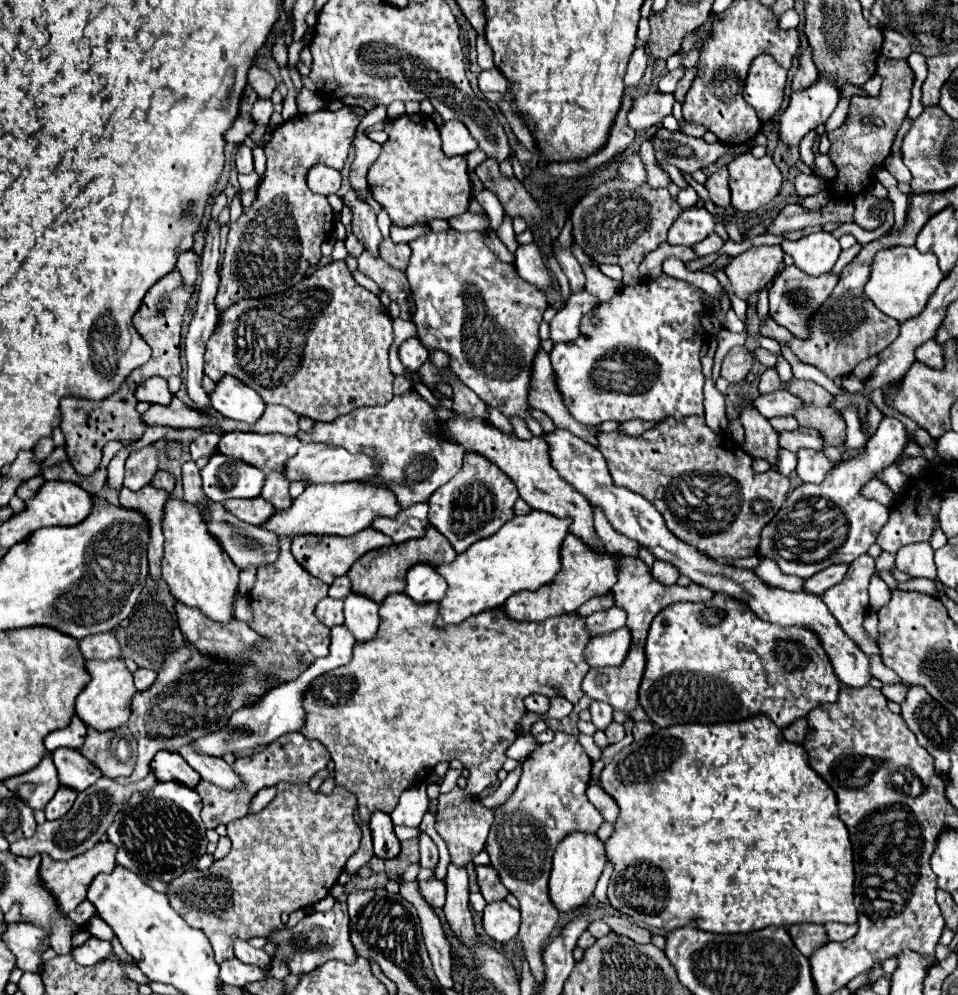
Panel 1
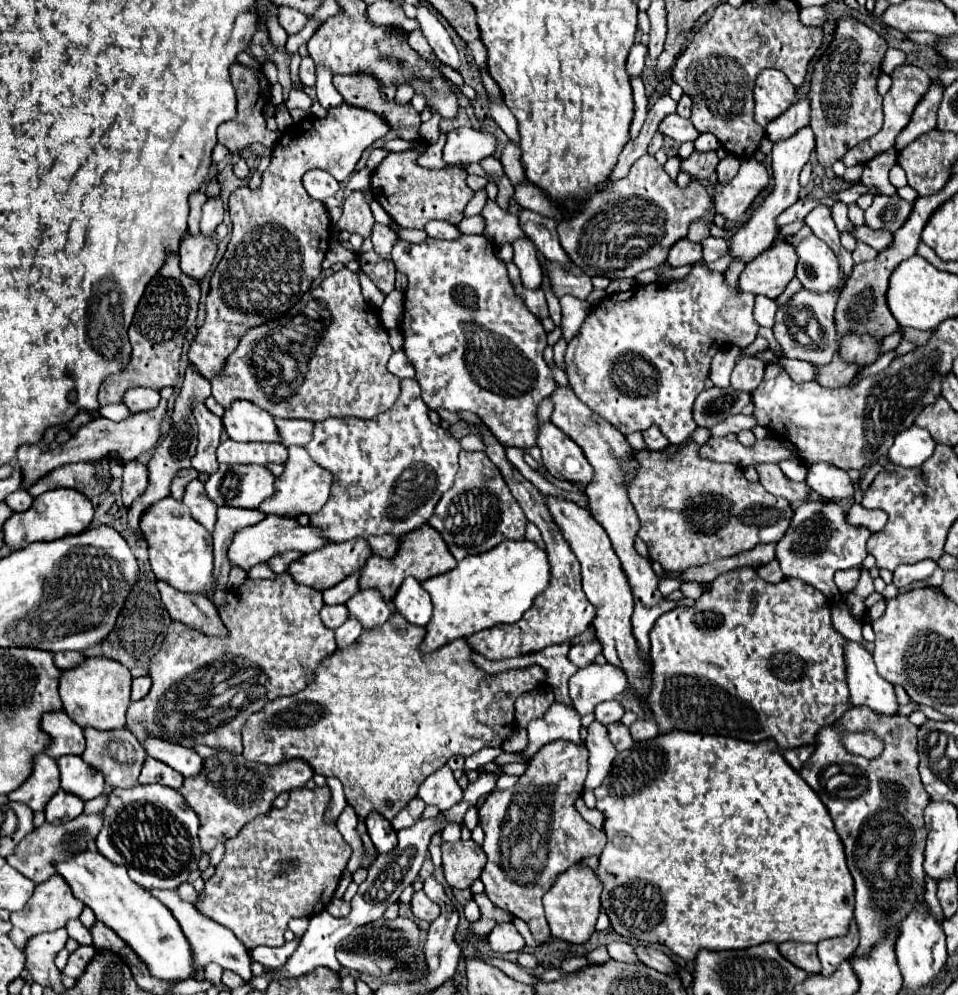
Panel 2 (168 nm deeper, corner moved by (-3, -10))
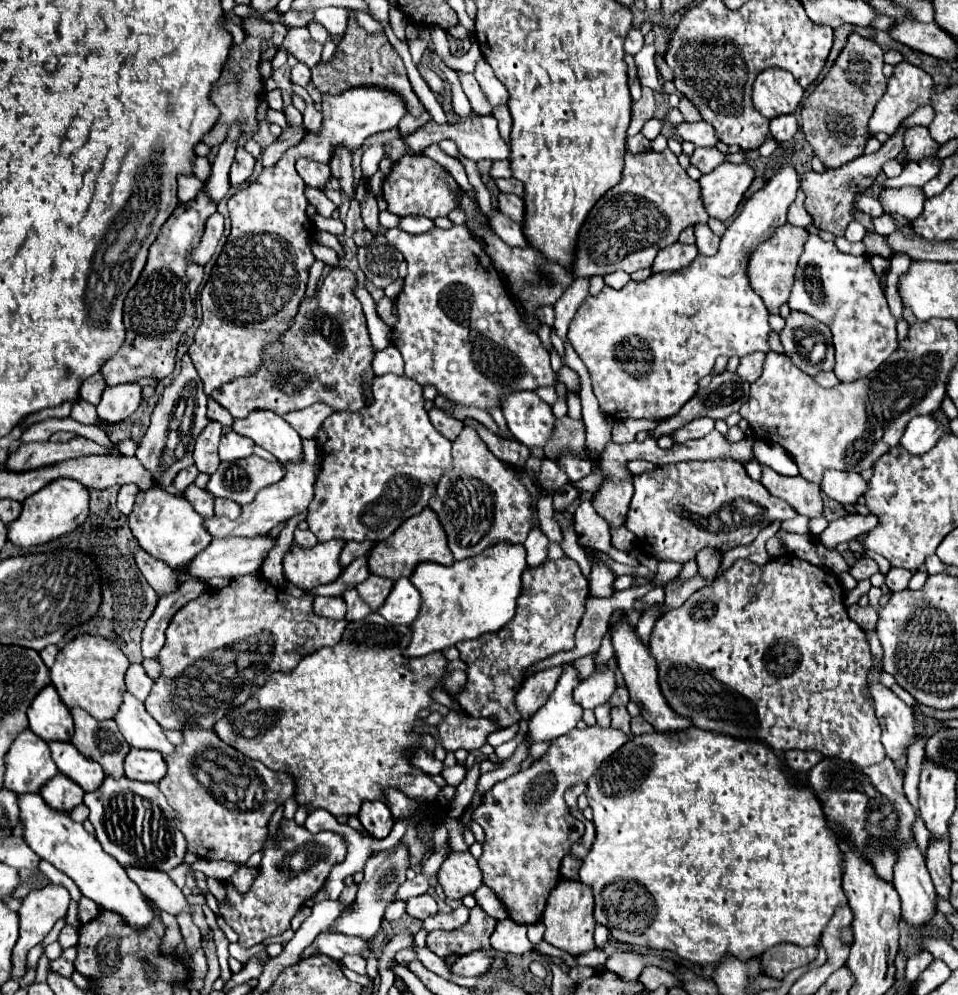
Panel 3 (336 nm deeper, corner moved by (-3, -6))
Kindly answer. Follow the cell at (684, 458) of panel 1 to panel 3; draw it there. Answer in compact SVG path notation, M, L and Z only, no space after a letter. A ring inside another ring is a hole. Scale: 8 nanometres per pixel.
M683 461L659 467L651 473L635 475L635 495L629 505L629 515L625 527L635 535L637 549L657 561L675 561L685 565L687 561L695 559L695 555L703 549L717 549L727 553L733 547L749 545L755 541L761 529L769 527L773 521L787 521L797 517L789 503L773 497L759 481L753 481L743 463L737 461Z

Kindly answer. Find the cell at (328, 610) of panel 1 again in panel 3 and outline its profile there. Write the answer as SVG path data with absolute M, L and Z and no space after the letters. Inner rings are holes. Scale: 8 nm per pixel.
M315 597L313 609L317 615L329 617L329 619L343 619L347 611L343 597Z

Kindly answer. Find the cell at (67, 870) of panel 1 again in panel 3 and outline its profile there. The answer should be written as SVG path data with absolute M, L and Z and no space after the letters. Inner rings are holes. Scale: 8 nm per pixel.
M49 883L47 887L39 889L39 891L31 891L21 901L21 909L19 909L19 939L17 939L15 949L13 949L13 979L23 977L23 973L25 973L25 957L27 957L29 949L35 947L37 943L41 943L45 939L45 935L53 929L53 925L67 915L69 903L71 903L69 891L63 885L53 885L53 883Z

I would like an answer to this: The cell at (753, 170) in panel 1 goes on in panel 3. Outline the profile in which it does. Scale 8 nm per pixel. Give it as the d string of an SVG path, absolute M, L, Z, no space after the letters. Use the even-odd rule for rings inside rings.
M723 163L707 175L701 175L701 195L709 217L727 221L743 199L743 193L755 179L755 169L747 163Z

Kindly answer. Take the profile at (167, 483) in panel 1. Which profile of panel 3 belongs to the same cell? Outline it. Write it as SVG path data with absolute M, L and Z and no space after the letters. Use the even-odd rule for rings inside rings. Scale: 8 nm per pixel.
M193 465L193 467L189 467L189 469L183 469L183 471L175 477L175 481L173 481L173 485L177 487L177 491L181 491L181 493L183 493L183 491L185 491L185 487L187 487L187 485L191 485L191 483L195 481L197 473L199 473L199 471L197 471L197 467L195 467L195 465Z

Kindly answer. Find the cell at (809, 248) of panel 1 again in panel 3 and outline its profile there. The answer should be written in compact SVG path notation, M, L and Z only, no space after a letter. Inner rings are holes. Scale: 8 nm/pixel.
M807 235L797 263L789 307L805 311L831 327L835 345L833 371L839 381L855 381L869 375L897 349L897 321L889 313L887 299L869 259L845 255L819 235Z

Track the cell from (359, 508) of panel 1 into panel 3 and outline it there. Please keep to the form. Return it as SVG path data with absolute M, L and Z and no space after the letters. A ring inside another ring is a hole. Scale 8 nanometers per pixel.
M271 533L267 535L257 535L255 539L243 539L243 537L231 537L231 539L213 539L211 547L203 549L189 565L187 573L181 575L181 581L187 577L197 577L201 581L209 581L211 577L225 577L225 579L233 579L239 575L247 575L247 573L257 573L261 569L263 559L269 555L269 551L273 549L273 545L277 543L277 537L271 537Z

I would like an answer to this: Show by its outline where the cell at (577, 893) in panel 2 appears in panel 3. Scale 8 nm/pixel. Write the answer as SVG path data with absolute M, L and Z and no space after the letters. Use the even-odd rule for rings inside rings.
M561 879L555 889L549 893L547 907L543 913L541 923L545 925L545 941L551 943L553 947L569 953L569 955L581 955L591 949L595 949L593 941L593 929L595 929L595 919L593 919L593 891L585 883L573 881L573 879Z

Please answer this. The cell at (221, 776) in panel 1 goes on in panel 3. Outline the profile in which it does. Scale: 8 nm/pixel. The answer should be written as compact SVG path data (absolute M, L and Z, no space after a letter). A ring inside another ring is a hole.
M131 693L123 695L123 703L113 719L117 721L125 741L135 749L153 749L163 753L165 757L171 755L171 751L175 749L175 745L169 743L163 727L155 723L145 705Z

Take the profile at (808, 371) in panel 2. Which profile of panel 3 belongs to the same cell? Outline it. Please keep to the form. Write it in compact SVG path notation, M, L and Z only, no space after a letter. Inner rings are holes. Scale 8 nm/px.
M819 371L819 375L813 375L813 379L815 379L815 383L819 383L823 387L835 387L839 383L839 379L835 377L833 371L823 371L823 373Z

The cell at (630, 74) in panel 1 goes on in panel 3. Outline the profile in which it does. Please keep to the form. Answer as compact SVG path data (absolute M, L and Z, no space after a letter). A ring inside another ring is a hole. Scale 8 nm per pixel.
M631 29L627 39L625 39L625 53L637 55L639 49L643 49L643 35L639 29Z

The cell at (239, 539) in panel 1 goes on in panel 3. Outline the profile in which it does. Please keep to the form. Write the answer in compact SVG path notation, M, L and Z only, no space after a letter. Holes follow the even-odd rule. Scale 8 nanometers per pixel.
M297 529L295 545L297 545L297 547L303 547L303 549L309 549L309 547L315 547L315 545L317 545L317 539L315 539L315 535L311 535L311 531L301 531L301 529Z

